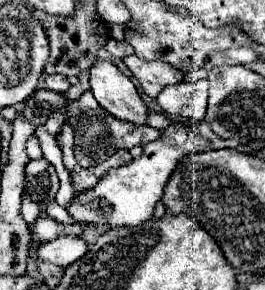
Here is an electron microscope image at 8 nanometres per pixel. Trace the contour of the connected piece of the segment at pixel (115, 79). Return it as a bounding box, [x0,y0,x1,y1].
[90,61,148,125]

